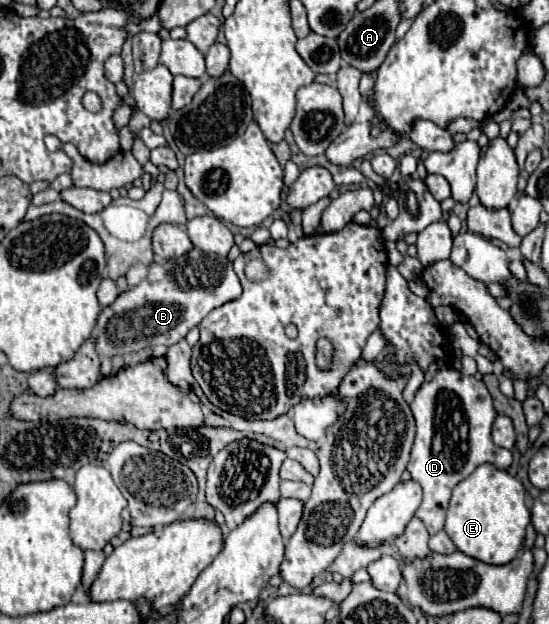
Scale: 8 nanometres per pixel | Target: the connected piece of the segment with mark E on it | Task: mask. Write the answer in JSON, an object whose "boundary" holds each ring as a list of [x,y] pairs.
{"boundary":[[[479,465],[453,489],[445,533],[461,553],[489,565],[507,565],[523,547],[529,523],[531,513],[525,505],[523,483],[493,465]]]}

